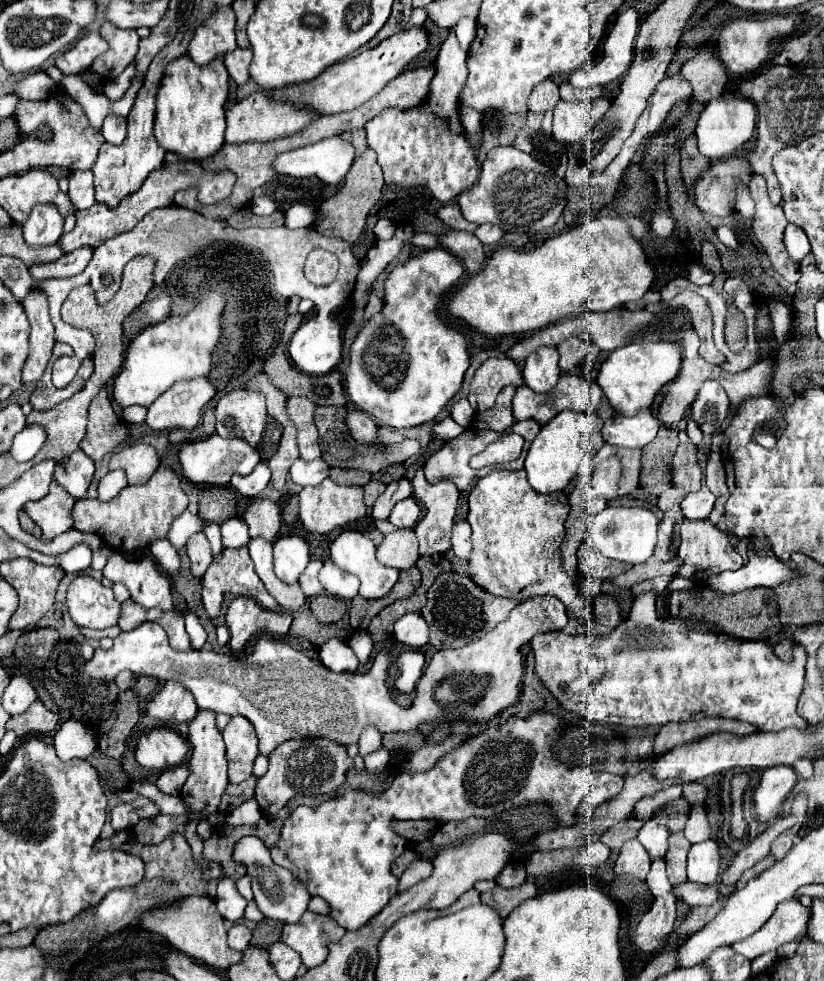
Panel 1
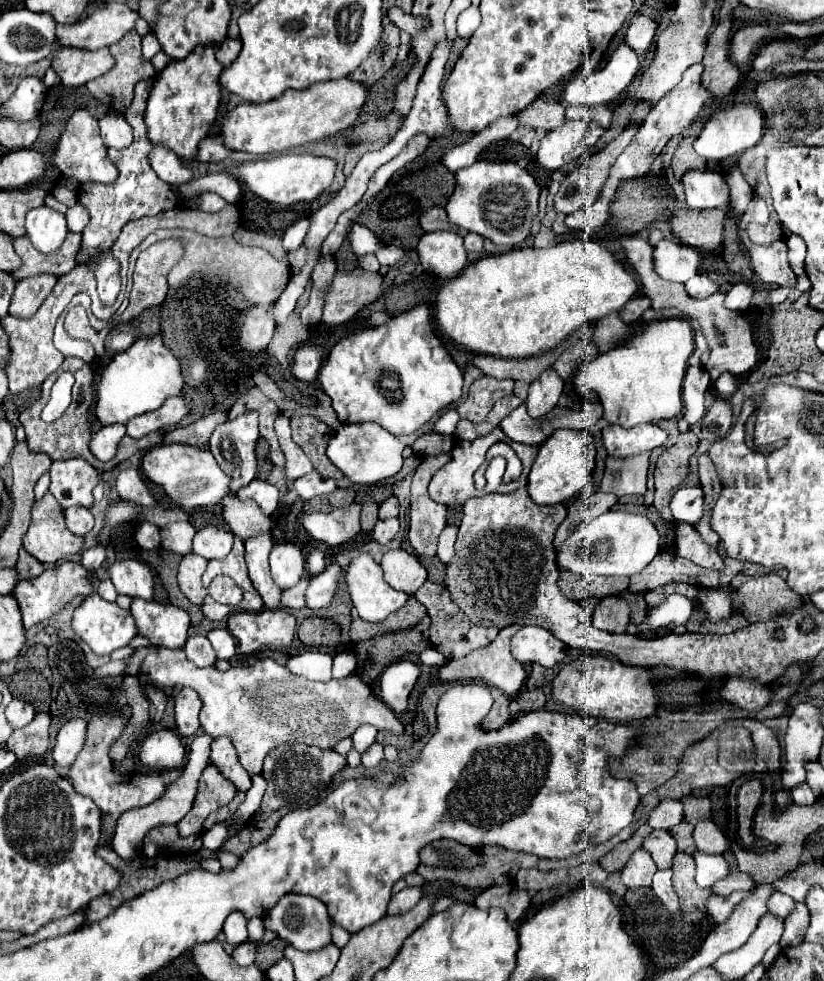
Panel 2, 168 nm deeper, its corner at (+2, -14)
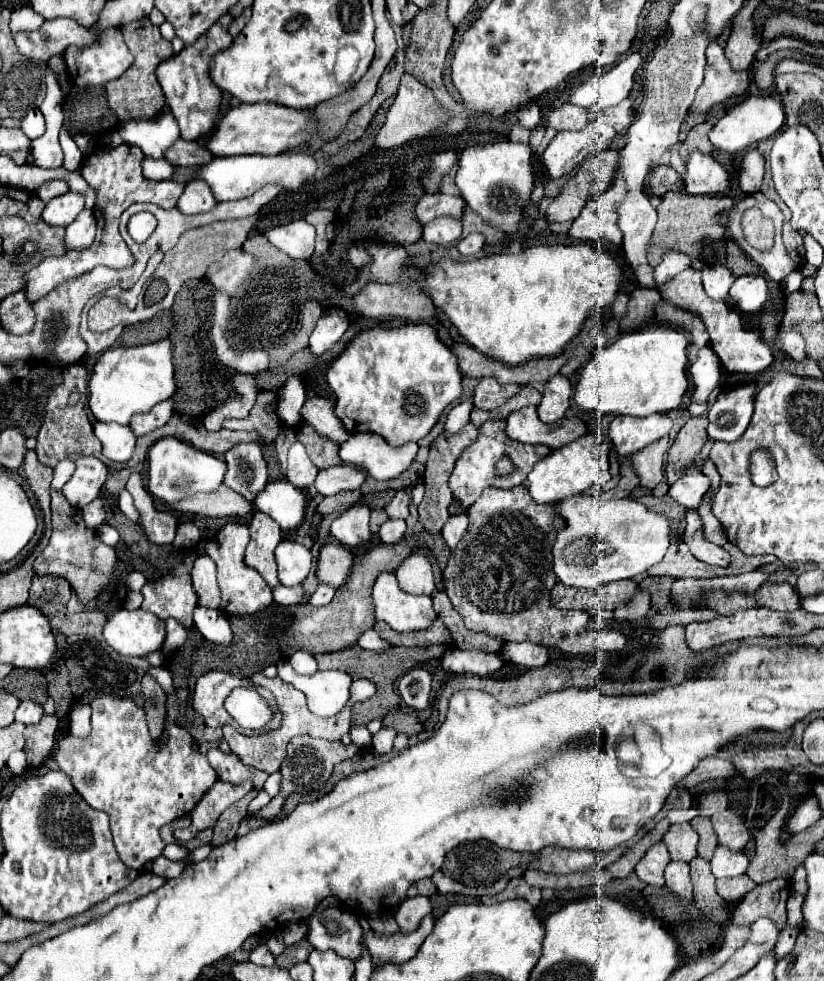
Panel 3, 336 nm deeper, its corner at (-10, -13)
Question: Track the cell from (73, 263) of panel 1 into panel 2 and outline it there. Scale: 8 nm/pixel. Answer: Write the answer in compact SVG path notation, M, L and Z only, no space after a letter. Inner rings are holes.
M37 274L17 282L9 304L9 314L17 318L31 318L37 312L37 306L41 306L47 294L53 290L55 282L57 278L51 274Z

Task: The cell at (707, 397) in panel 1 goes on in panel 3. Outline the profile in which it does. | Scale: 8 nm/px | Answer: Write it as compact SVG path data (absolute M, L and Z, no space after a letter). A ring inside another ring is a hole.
M745 385L745 389L721 393L707 413L709 437L715 441L737 441L749 427L753 415L753 397L755 385Z

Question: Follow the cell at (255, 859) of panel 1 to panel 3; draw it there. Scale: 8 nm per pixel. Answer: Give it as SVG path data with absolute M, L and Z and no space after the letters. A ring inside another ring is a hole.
M325 909L315 911L309 921L307 941L317 951L333 949L341 957L355 959L359 955L359 939L361 939L361 925L357 917L343 909Z

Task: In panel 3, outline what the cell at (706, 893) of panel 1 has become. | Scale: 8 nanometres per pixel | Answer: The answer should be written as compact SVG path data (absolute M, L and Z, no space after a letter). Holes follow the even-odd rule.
M775 879L757 885L735 905L731 921L735 925L747 925L761 917L767 917L775 921L779 929L783 929L787 921L787 911L785 911L787 899L789 899L789 881L785 879Z

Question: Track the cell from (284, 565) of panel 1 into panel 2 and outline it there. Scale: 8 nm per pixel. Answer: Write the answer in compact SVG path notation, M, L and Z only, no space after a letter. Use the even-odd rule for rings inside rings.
M289 542L273 546L269 554L269 564L271 564L271 576L281 590L295 586L295 582L299 582L303 576L303 564L305 564L303 554L297 546Z

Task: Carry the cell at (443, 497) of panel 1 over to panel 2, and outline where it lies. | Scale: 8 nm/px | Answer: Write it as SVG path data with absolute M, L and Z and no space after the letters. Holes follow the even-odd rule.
M443 452L443 454L433 454L433 456L425 456L423 462L419 464L419 468L413 474L413 484L411 484L411 510L409 510L409 542L411 546L417 550L419 556L427 556L433 558L437 554L437 538L441 534L441 530L447 526L447 508L443 504L437 504L431 500L427 486L433 478L433 474L447 464L451 458L451 452Z

